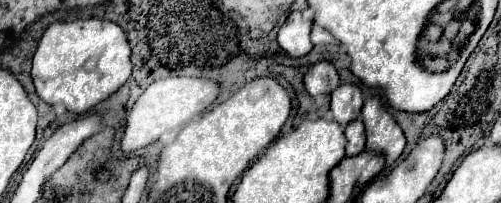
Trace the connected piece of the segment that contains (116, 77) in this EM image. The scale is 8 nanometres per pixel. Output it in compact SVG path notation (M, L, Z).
M102 19L52 23L44 31L32 59L32 81L38 97L48 105L64 105L74 115L82 115L108 99L130 75L130 45L124 31L120 25Z

